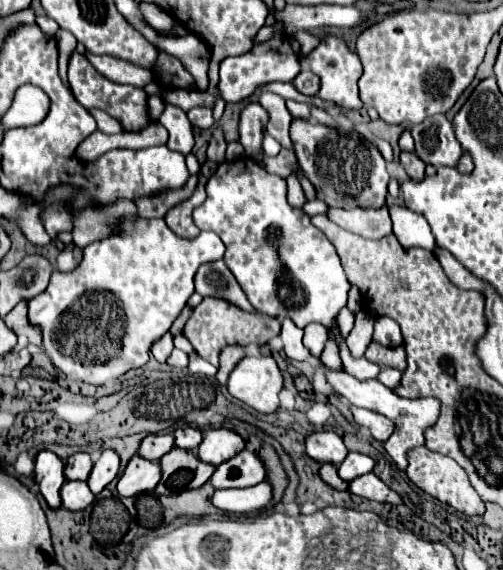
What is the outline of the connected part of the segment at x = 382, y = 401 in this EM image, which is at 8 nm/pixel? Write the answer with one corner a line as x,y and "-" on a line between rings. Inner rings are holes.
320,365
326,371
326,379
328,383
342,395
346,397
352,405
356,407
364,407
370,411
375,411
384,415
394,422
396,431
392,433
392,439
388,439
384,443
388,455
392,457
392,461
398,465
398,469
406,469
408,467
408,451
414,447
424,445
424,431
432,425
436,425
438,421
438,413
440,413
440,401
436,397
424,397
424,399
404,399
398,397
390,387
386,387
384,383
380,383
378,379
366,379
360,381
356,377
352,377
350,373
346,373
344,369
328,369
326,365

